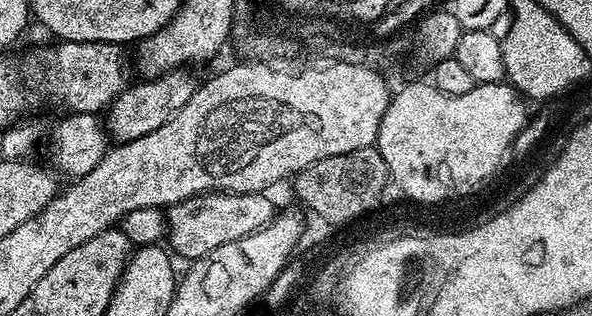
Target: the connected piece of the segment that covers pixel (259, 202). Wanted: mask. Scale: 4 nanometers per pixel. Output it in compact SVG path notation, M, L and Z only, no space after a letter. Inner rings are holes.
M210 190L206 194L196 194L181 202L175 202L166 210L166 242L173 251L177 250L187 260L195 260L214 252L214 248L222 248L222 244L230 244L234 240L242 240L242 236L250 236L254 231L262 229L272 221L274 209L267 193L229 194L223 190Z

